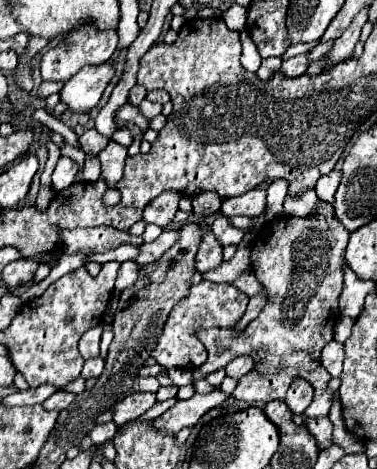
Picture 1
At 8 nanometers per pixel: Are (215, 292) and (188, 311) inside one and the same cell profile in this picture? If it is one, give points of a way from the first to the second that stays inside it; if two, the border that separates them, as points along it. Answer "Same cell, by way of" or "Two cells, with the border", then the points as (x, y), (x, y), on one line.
Same cell, by way of (196, 310)

